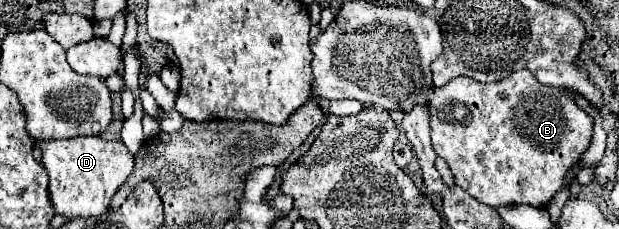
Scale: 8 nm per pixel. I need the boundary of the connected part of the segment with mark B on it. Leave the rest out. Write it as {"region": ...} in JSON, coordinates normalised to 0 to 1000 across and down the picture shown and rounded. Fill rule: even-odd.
{"region":[[[850,301],[785,371],[756,336],[737,336],[724,371],[698,389],[691,476],[701,659],[724,712],[730,764],[737,773],[737,808],[759,843],[769,878],[792,904],[882,904],[882,886],[908,817],[914,747],[937,694],[956,607],[956,511],[937,476],[908,389],[869,362]]]}

